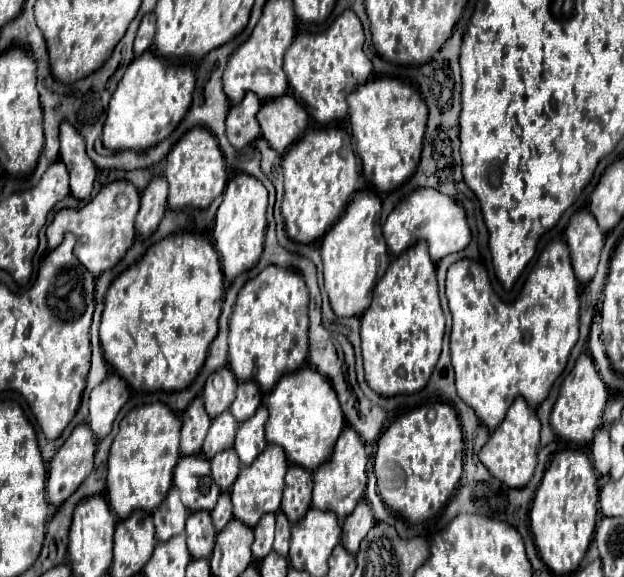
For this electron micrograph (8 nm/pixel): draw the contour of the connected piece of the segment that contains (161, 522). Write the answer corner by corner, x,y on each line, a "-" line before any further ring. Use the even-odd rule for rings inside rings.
170,488
168,496
164,498
164,504
160,504
160,508
156,508
156,512
152,512
152,518
156,524
156,538
160,542
166,542
172,536
182,534
186,516
188,516
188,510
184,508
176,488

